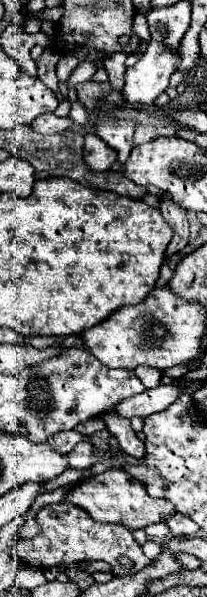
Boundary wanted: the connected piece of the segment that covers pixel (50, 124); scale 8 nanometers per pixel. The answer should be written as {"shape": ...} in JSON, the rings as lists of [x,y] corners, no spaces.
{"shape":[[[43,114],[39,118],[35,118],[31,122],[31,130],[39,132],[39,134],[57,134],[57,132],[63,132],[71,126],[71,120],[69,118],[57,118],[55,114]]]}

